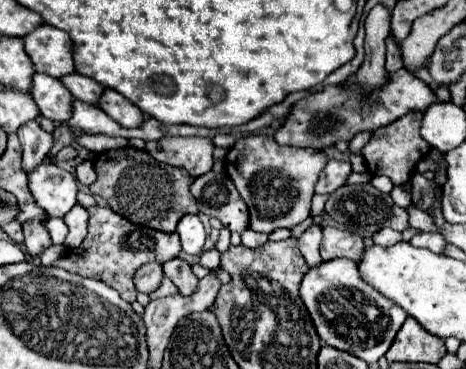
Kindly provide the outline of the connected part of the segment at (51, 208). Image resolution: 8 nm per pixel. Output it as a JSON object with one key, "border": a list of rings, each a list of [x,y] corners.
{"border":[[[45,160],[29,174],[29,190],[47,216],[63,218],[77,204],[77,180],[71,172]]]}

